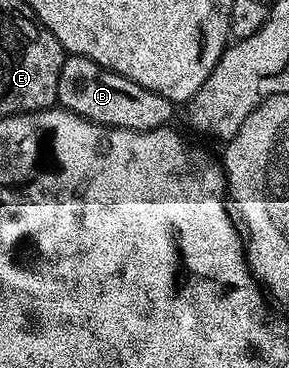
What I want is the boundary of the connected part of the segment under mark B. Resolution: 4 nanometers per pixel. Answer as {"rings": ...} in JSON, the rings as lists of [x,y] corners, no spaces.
{"rings":[[[79,54],[63,57],[58,81],[57,105],[101,126],[125,130],[155,130],[173,123],[175,103],[148,88],[140,88],[136,80],[120,76]]]}

